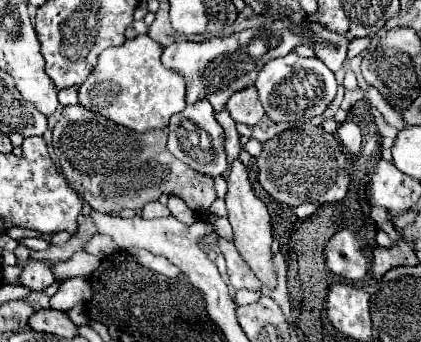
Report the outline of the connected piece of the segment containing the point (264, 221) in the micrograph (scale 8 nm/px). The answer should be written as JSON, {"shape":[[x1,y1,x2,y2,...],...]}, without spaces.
{"shape":[[233,160,231,172,227,176,227,184,229,184,229,192,225,196,225,202,227,202,229,222,231,222,233,234,235,234,235,248,239,250,243,260,251,266,255,276,273,288,275,274,273,274,273,256,271,256,271,216,269,216,263,200,259,200,255,196,251,180,249,180,249,170,241,160]]}

